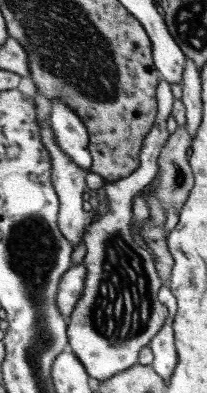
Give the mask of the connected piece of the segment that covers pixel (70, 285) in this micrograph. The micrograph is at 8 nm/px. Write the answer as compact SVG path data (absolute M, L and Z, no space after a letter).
M82 262L72 264L71 267L60 276L55 302L57 310L65 319L69 317L78 298L83 292L84 278L85 265Z

